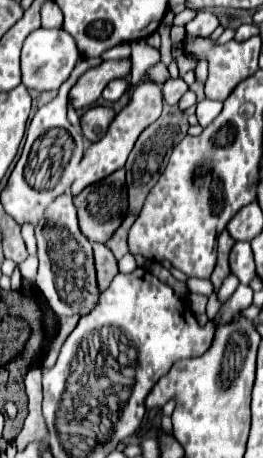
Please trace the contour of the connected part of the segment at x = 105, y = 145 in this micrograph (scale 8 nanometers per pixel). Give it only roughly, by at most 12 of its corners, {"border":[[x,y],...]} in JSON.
{"border":[[154,83],[134,89],[106,135],[86,147],[84,187],[122,169],[138,135],[162,113]]}

